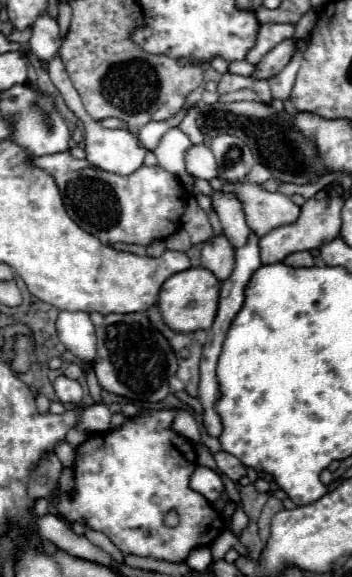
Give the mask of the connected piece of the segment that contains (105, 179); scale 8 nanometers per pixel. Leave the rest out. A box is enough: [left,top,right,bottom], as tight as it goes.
[33,151,185,245]

